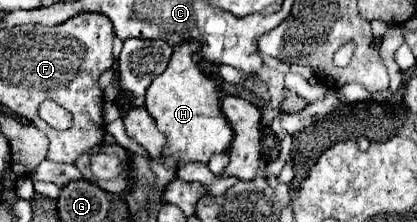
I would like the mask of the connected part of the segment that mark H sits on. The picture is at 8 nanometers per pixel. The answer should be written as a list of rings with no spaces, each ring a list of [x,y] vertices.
[[[183,42],[173,48],[169,68],[153,80],[149,92],[145,94],[145,108],[151,112],[159,132],[163,132],[167,140],[161,152],[161,162],[175,174],[189,162],[209,164],[213,154],[227,154],[233,140],[233,130],[221,112],[217,88],[197,66],[197,48],[197,42]]]

